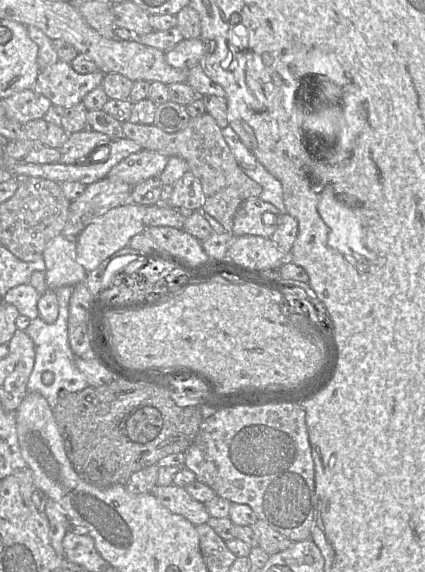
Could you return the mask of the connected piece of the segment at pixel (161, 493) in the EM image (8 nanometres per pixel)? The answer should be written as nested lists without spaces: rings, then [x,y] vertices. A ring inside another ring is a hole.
[[[156,485],[151,493],[170,512],[183,516],[194,526],[205,524],[210,518],[205,504],[194,499],[185,487]]]

